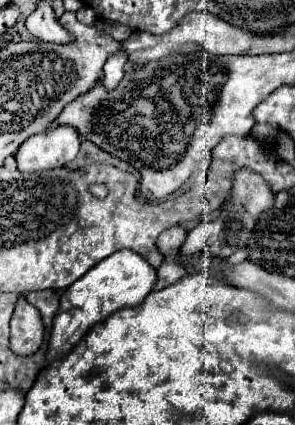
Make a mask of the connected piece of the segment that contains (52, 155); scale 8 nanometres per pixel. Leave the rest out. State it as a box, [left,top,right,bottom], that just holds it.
[16,126,80,172]

